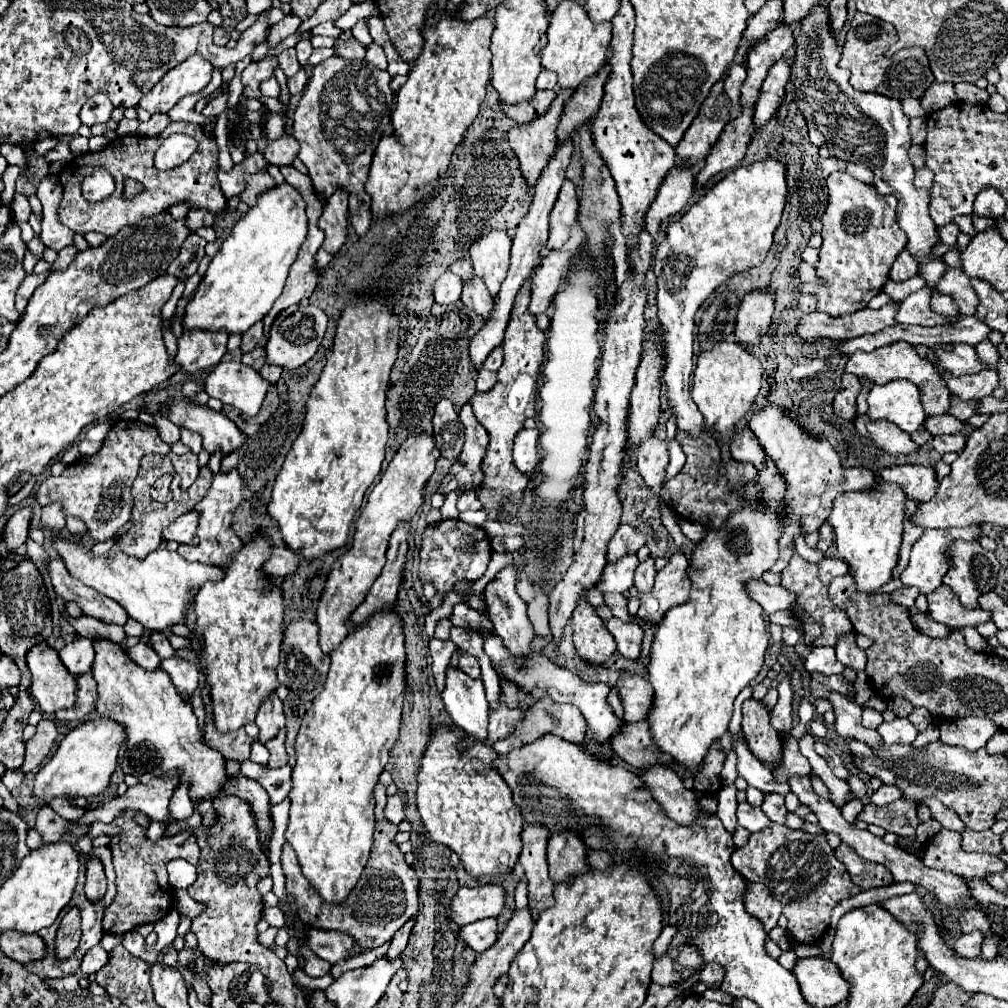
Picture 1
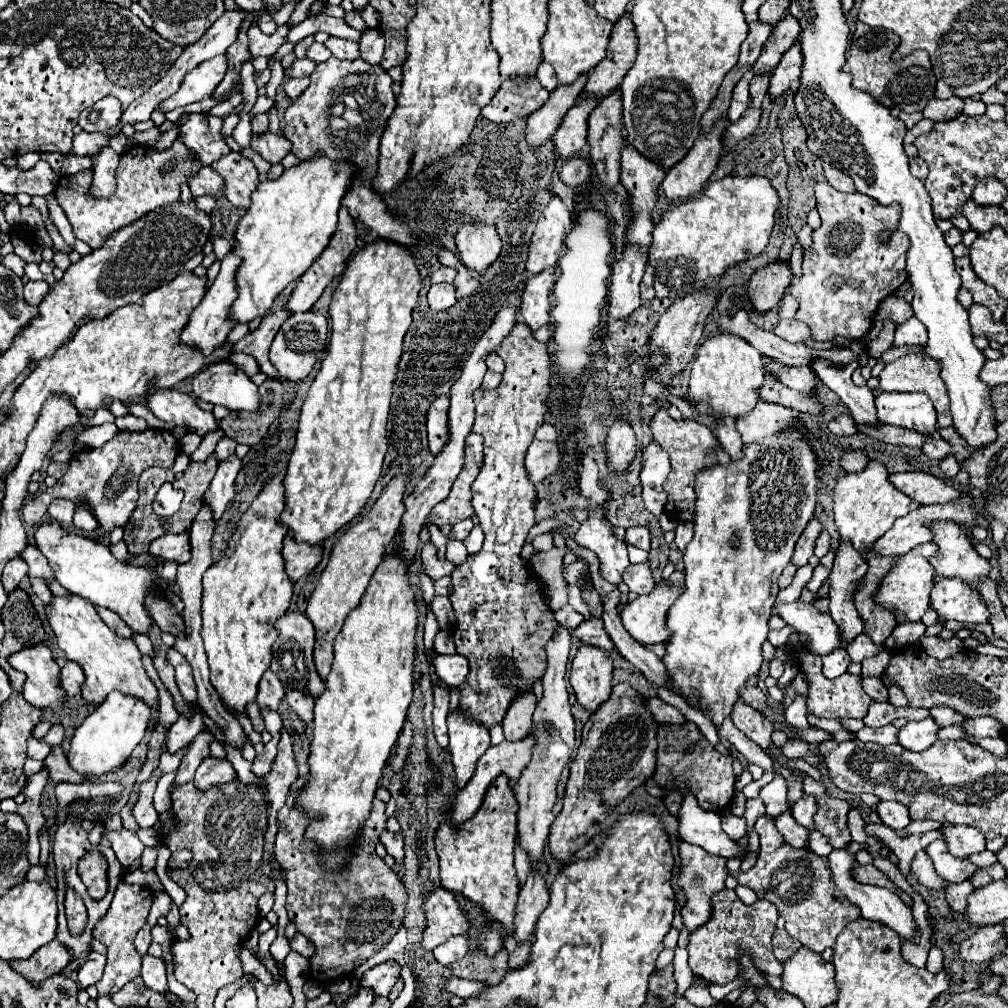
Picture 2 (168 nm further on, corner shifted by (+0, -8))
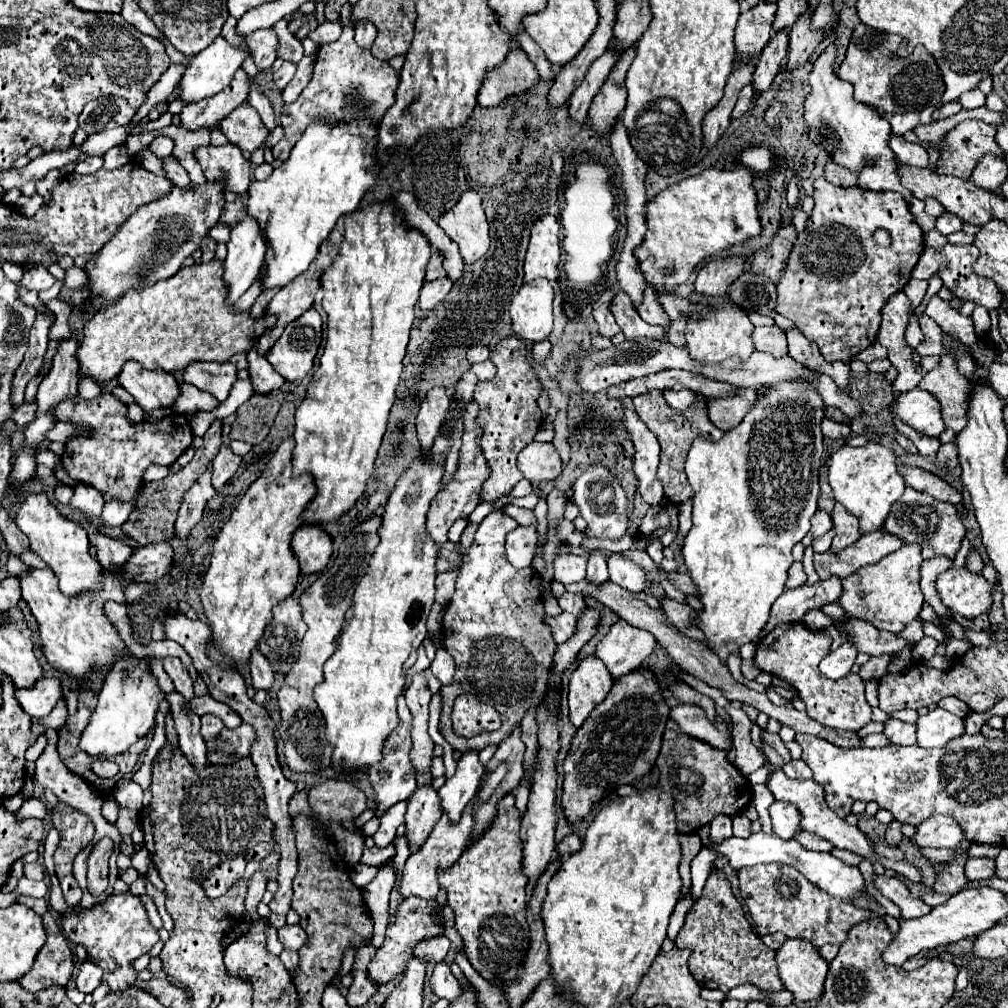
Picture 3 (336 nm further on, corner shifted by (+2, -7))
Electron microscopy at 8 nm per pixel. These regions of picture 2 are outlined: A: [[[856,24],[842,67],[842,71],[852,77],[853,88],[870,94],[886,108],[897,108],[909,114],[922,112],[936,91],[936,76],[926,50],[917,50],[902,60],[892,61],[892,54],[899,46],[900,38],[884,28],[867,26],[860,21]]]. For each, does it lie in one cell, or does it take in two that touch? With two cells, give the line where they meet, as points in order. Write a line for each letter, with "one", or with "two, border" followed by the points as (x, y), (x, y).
A: one

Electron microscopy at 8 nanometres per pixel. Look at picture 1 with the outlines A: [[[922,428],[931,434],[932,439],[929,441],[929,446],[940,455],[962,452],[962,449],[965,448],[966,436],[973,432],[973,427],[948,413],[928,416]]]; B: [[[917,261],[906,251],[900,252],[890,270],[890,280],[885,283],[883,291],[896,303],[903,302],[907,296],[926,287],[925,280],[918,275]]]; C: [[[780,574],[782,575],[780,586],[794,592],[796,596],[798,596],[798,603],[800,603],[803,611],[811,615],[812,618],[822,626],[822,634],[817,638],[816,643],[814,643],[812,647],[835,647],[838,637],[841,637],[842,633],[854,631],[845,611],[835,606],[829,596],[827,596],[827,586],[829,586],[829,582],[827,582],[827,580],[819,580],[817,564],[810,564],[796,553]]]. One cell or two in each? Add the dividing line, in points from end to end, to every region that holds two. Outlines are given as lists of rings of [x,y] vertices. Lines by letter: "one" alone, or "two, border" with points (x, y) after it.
A: two, border (965, 436), (958, 432), (934, 435), (932, 437)
B: two, border (917, 275), (902, 281), (890, 279)
C: one

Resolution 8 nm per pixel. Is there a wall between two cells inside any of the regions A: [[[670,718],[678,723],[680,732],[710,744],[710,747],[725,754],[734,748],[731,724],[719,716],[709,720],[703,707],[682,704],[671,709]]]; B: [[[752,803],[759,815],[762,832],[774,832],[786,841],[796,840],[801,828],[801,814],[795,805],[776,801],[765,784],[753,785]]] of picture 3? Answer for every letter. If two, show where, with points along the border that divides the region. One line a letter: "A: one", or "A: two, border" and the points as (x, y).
A: one
B: two, border (775, 801), (767, 808), (772, 831)

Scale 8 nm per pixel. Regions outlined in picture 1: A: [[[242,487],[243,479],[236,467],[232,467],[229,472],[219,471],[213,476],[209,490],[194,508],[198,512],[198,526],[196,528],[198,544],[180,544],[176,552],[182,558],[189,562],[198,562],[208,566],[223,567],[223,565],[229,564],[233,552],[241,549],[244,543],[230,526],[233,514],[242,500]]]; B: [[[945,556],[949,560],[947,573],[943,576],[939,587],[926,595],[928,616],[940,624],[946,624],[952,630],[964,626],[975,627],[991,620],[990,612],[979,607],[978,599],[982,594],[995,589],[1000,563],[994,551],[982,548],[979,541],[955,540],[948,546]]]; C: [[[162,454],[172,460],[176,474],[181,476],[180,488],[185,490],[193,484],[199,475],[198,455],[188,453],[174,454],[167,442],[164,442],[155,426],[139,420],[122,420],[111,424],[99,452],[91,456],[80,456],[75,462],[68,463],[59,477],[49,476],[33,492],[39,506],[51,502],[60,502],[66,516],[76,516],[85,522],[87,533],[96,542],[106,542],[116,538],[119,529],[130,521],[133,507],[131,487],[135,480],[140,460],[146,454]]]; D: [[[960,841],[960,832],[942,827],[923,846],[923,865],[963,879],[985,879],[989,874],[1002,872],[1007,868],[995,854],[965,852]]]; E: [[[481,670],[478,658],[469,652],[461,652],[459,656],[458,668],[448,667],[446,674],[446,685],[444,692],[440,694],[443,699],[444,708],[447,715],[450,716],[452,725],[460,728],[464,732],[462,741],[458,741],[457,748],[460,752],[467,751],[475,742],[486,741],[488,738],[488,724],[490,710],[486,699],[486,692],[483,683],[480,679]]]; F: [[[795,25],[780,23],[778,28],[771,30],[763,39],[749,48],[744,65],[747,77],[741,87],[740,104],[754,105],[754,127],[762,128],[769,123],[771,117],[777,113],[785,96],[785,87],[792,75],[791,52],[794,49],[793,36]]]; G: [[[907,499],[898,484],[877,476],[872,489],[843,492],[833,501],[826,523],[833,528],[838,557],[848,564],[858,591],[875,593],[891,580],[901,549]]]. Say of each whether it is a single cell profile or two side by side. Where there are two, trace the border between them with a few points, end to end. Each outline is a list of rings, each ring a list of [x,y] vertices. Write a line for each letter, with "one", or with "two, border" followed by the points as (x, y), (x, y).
A: one
B: two, border (942, 583), (964, 605), (970, 608), (978, 607)
C: one
D: one
E: two, border (457, 668), (460, 668), (473, 678), (479, 678)
F: two, border (789, 54), (783, 55), (768, 70), (760, 85), (755, 104)
G: one

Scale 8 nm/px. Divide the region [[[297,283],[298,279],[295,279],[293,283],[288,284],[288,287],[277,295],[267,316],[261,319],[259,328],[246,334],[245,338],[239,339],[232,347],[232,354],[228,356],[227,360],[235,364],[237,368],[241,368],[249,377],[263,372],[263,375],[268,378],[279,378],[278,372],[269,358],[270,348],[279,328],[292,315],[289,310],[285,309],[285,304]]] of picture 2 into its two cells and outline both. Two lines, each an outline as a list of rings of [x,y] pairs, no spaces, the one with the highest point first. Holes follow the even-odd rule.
[[[295,279],[293,283],[288,284],[288,287],[277,295],[276,301],[267,312],[267,316],[261,319],[259,328],[250,334],[246,334],[245,338],[239,339],[232,347],[232,351],[244,352],[246,355],[254,356],[261,372],[268,378],[279,378],[278,372],[269,358],[270,348],[279,328],[292,315],[289,310],[285,309],[285,304],[289,300],[293,289],[296,288],[297,283],[298,279]]]
[[[232,351],[232,354],[228,356],[227,360],[235,364],[237,368],[241,368],[241,370],[243,370],[249,377],[255,376],[255,374],[260,374],[261,372],[254,356],[246,355],[244,352]]]

